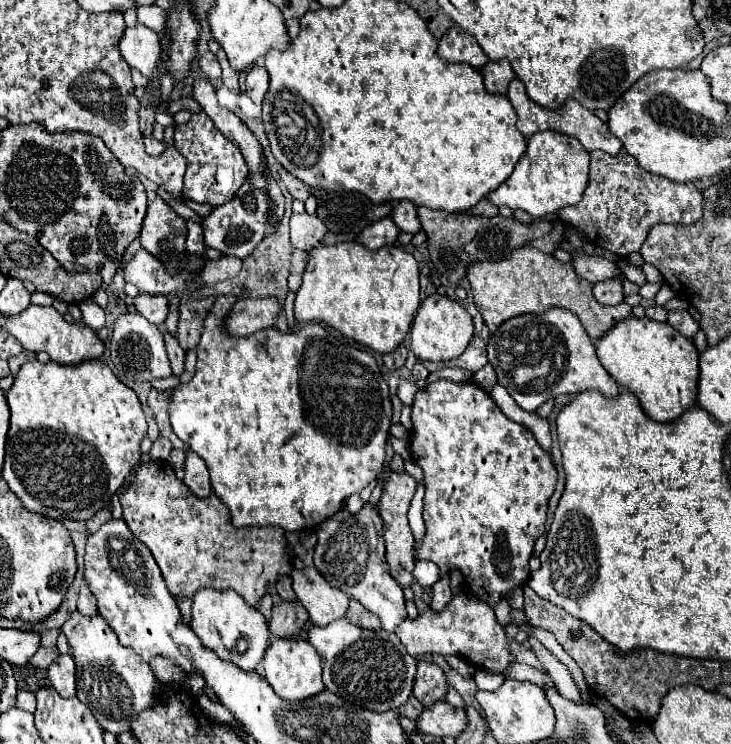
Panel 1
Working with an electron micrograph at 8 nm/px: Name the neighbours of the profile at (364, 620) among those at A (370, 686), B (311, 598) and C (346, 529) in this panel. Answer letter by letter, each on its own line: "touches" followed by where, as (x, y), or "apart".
A: touches (360, 626)
B: touches (347, 607)
C: touches (367, 609)

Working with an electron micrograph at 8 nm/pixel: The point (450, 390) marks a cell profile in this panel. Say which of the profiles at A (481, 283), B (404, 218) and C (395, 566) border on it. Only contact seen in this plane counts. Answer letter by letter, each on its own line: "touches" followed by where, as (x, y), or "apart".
A: apart
B: apart
C: touches (413, 551)

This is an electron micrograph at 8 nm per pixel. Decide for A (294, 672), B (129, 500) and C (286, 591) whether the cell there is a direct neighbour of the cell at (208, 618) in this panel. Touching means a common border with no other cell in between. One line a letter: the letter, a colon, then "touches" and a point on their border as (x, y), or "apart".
A: touches (265, 651)
B: touches (225, 589)
C: apart

